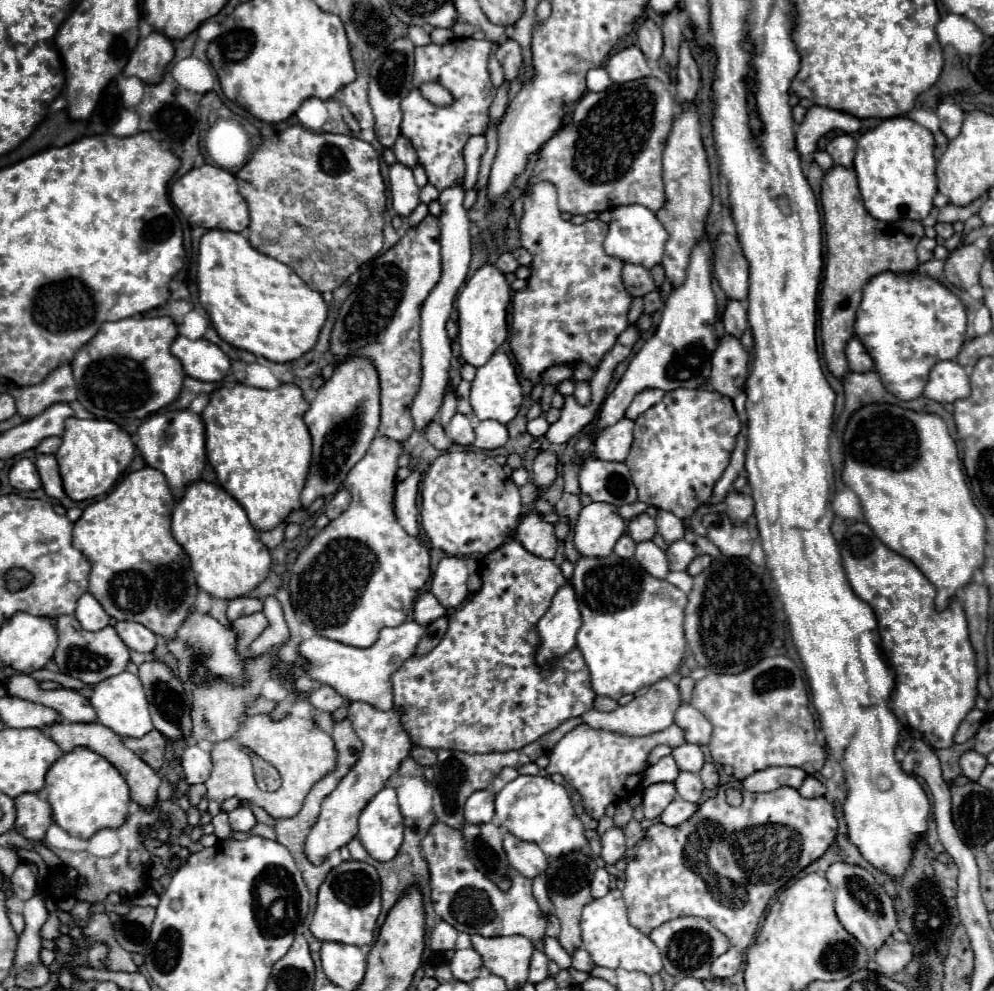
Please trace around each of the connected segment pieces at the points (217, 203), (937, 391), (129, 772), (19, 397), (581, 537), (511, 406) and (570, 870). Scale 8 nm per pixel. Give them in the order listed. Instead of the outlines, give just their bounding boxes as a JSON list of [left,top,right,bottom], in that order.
[[171,165,249,233],[925,361,971,403],[43,721,161,807],[7,365,77,421],[575,503,625,557],[471,351,523,425],[547,851,597,953]]

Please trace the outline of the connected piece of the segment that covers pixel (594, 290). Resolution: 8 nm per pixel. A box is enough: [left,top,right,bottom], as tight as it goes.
[511,181,631,383]

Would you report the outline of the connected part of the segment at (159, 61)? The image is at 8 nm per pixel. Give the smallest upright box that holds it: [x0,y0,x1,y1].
[123,31,175,85]

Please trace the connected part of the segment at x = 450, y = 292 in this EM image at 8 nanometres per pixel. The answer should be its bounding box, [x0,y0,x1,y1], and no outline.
[411,187,471,431]

